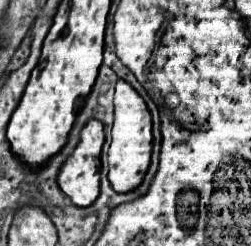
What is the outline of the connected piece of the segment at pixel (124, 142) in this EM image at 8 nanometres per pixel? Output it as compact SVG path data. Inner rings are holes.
M119 80L115 88L115 122L109 148L109 182L113 190L129 192L141 184L151 160L151 142L151 114L145 100L137 94L137 90L131 88L131 84Z

